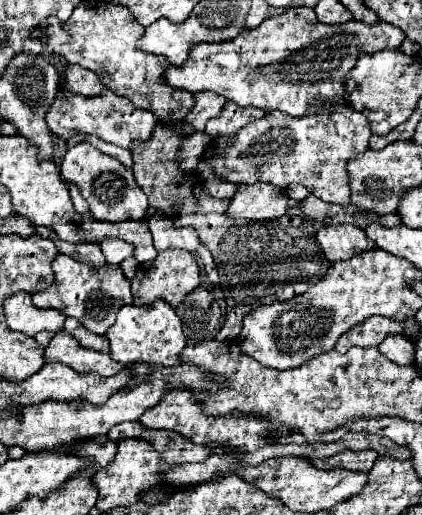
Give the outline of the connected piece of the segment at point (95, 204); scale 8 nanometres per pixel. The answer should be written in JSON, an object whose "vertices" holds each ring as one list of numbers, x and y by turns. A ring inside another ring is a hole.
{"vertices":[[81,142,67,150,61,162,61,180,65,184,75,184,81,190,81,196,89,204,89,212,95,220,107,222,125,222,125,220,143,220,147,210,147,196,135,184,133,172,127,170,119,160,101,154,91,144]]}

